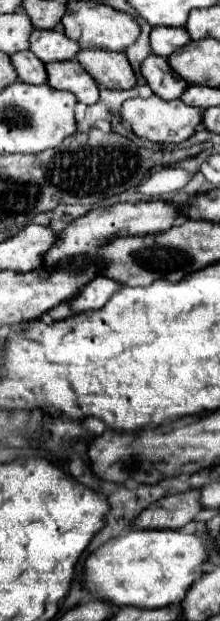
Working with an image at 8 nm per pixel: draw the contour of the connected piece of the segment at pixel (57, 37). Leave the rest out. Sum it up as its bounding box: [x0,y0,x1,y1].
[30,29,80,63]

